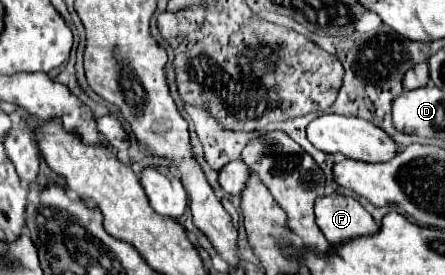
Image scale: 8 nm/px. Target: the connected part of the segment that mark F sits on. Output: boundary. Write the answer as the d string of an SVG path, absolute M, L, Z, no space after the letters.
M330 194L322 196L316 200L316 224L320 226L322 234L332 246L344 244L346 240L354 240L358 236L374 236L378 234L378 224L374 218L360 206L358 200L352 196L342 196L342 194Z

